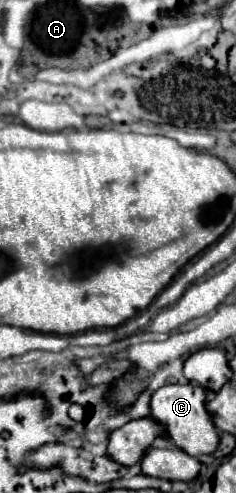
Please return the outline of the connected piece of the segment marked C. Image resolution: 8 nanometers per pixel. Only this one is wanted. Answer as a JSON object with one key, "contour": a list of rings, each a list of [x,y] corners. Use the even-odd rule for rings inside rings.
{"contour":[[[188,383],[188,385],[164,385],[152,395],[152,401],[150,401],[150,407],[152,407],[150,417],[164,425],[166,429],[164,437],[176,443],[178,449],[186,451],[192,457],[212,455],[220,443],[220,435],[212,423],[212,415],[208,415],[208,409],[204,407],[206,399],[208,399],[208,393],[204,387],[196,383]]]}

